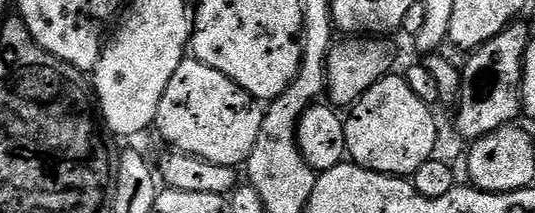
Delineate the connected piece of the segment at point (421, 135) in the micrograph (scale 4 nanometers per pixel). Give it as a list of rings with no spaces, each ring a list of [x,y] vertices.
[[[393,72],[386,78],[379,78],[357,102],[352,103],[344,118],[344,127],[346,128],[346,148],[348,149],[347,157],[355,162],[357,166],[362,166],[366,170],[373,170],[379,174],[391,174],[393,176],[411,176],[415,174],[418,168],[422,168],[422,164],[426,164],[429,158],[437,153],[436,151],[436,118],[433,107],[422,104],[422,100],[418,100],[418,96],[414,96],[414,92],[410,89],[407,77],[398,76],[399,73]]]

